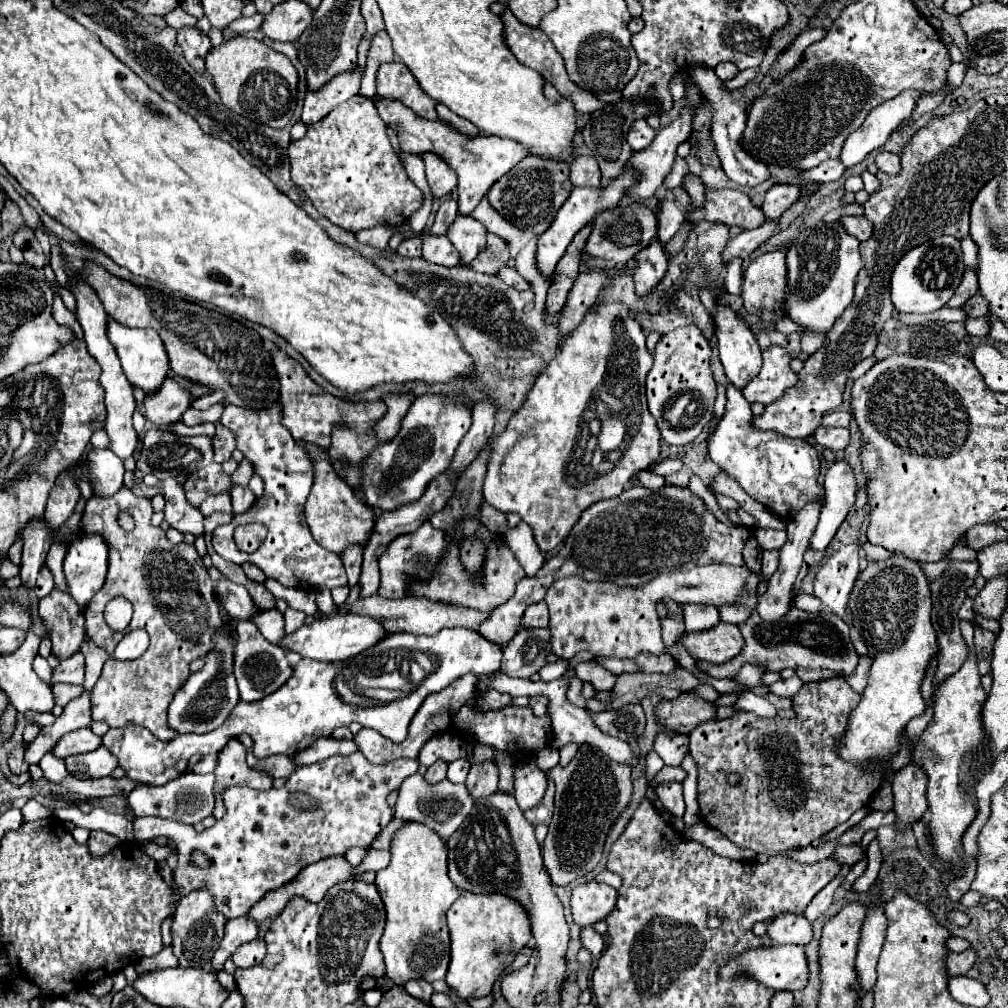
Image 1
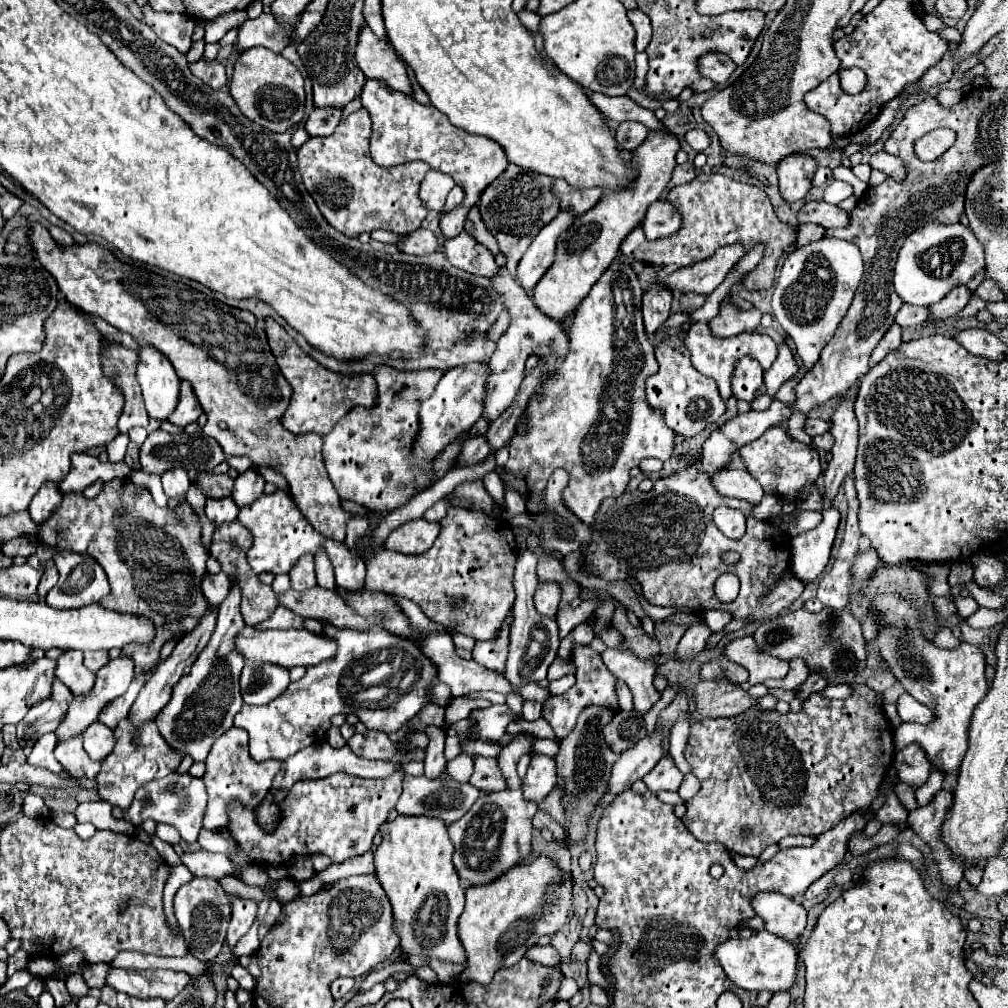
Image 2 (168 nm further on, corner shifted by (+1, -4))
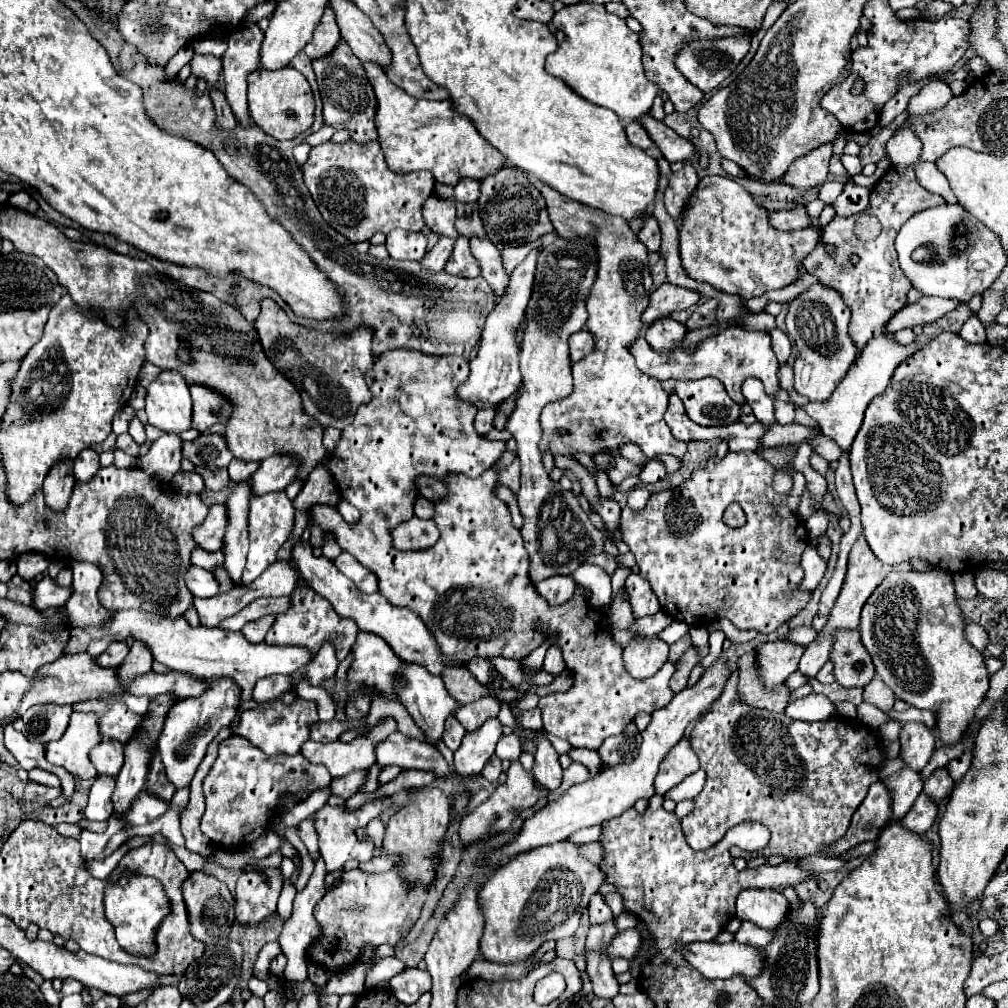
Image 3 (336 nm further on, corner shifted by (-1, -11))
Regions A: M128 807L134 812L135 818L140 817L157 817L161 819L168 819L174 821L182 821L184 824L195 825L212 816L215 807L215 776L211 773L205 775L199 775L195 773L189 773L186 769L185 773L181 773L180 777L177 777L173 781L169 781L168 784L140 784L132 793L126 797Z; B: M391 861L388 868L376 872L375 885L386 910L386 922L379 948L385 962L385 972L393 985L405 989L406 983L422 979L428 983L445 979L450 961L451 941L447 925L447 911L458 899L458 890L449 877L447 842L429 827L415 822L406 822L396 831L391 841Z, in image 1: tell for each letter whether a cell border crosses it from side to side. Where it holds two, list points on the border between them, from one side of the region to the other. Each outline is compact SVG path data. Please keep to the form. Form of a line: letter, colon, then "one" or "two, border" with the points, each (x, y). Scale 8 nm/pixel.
A: one
B: one

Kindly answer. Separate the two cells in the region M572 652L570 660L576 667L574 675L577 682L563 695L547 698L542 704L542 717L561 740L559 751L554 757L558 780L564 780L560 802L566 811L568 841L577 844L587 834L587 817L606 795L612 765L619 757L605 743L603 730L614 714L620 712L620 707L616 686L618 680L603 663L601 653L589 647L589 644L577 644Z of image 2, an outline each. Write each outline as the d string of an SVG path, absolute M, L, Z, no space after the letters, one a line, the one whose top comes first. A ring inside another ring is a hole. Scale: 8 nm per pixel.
M577 644L572 652L570 660L576 667L574 675L577 682L563 695L552 695L542 704L542 717L552 727L559 740L565 740L565 737L573 731L578 717L581 716L586 707L596 705L598 708L604 708L614 714L620 712L616 686L618 680L603 663L601 653L589 647L589 644Z
M593 705L586 707L578 717L573 731L561 740L560 748L554 757L558 780L564 780L562 791L562 807L567 816L567 838L569 843L581 842L587 834L587 817L593 811L600 799L606 795L607 780L610 777L613 763L619 754L610 749L604 741L603 730L610 723L614 713Z

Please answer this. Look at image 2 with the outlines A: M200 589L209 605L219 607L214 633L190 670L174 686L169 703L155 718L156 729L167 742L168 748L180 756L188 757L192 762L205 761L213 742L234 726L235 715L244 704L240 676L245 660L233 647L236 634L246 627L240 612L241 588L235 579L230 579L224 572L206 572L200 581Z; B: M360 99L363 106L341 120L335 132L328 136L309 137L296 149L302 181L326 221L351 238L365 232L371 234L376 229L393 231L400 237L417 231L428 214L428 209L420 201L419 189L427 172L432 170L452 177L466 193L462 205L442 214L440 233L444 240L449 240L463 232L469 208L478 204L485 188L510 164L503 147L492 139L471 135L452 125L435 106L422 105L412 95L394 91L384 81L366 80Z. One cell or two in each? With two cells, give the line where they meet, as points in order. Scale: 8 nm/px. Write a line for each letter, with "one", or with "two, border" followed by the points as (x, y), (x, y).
A: two, border (231, 579), (228, 592), (218, 606)
B: two, border (362, 106), (371, 121), (369, 152), (377, 164), (389, 167), (422, 160), (430, 169)

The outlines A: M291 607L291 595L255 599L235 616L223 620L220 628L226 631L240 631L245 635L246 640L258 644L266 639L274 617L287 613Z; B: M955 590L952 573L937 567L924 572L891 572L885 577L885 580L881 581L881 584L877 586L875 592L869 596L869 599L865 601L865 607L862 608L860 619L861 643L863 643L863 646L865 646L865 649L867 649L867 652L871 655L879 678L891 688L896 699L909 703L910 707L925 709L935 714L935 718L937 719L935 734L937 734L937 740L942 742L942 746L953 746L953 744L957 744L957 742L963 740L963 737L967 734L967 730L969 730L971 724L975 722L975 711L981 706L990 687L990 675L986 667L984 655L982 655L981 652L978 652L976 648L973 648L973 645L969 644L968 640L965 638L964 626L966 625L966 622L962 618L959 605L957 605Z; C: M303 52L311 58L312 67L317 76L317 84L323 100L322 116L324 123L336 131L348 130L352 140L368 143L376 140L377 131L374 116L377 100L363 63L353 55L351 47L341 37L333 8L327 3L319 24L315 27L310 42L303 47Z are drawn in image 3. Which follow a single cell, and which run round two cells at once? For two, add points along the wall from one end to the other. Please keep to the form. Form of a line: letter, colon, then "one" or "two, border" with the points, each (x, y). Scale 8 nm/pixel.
A: two, border (274, 616), (271, 614), (262, 615), (251, 623), (245, 624), (239, 630)
B: one
C: two, border (341, 37), (329, 54), (311, 59)

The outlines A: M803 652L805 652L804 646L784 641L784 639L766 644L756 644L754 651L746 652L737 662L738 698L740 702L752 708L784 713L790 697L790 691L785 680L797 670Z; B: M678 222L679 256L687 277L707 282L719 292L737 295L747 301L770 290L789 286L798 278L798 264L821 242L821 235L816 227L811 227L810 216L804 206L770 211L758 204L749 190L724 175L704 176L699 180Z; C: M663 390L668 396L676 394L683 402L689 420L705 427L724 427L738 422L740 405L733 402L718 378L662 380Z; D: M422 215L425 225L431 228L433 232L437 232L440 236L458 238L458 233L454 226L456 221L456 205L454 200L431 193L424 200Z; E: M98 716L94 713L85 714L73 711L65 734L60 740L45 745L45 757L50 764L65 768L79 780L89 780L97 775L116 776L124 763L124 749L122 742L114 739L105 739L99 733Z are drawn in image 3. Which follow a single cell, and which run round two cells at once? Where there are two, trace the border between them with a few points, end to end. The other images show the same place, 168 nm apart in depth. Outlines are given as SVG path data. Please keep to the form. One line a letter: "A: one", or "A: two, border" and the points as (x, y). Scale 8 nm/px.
A: two, border (754, 651), (753, 662), (757, 678), (769, 688), (784, 683)
B: two, border (770, 211), (768, 213), (768, 220), (779, 229), (791, 230), (810, 227)
C: one
D: one
E: two, border (102, 737), (87, 754), (98, 774)

